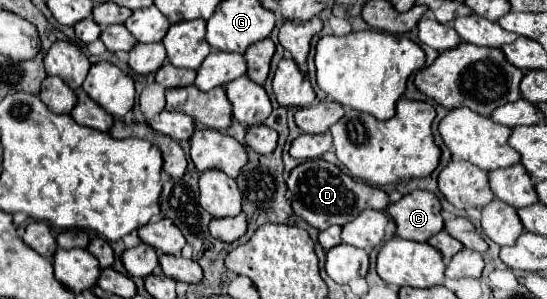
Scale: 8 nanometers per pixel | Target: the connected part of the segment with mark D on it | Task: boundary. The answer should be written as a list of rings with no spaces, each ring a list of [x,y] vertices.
[[[324,159],[306,161],[294,167],[288,177],[288,189],[292,193],[290,203],[294,213],[320,231],[324,231],[330,225],[346,225],[364,209],[384,209],[390,203],[388,195],[382,189],[342,173],[336,165]]]

